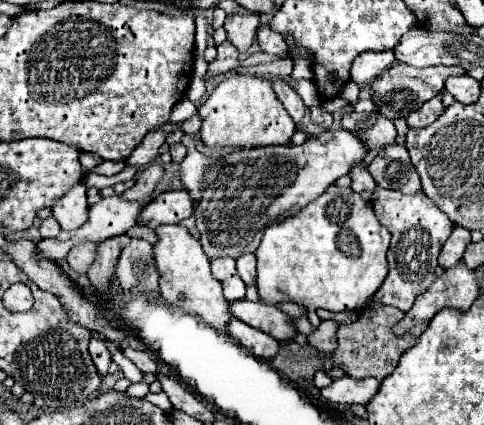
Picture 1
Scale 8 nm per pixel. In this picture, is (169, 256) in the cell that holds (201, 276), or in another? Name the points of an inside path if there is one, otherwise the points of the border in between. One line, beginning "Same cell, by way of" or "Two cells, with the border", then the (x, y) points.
Same cell, by way of (183, 270)

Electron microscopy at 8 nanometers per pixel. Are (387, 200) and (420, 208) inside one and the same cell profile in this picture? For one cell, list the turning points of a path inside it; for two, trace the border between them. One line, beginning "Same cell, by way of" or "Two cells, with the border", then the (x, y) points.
Same cell, by way of (403, 203)

